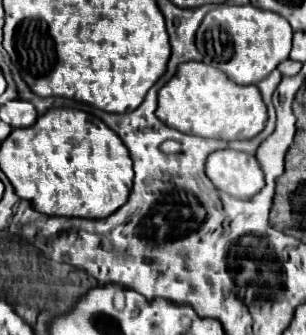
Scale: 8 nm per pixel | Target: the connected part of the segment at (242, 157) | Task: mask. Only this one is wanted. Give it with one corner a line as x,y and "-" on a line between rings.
216,150
206,158
204,170
214,188
234,198
250,198
264,186
258,160
246,152

